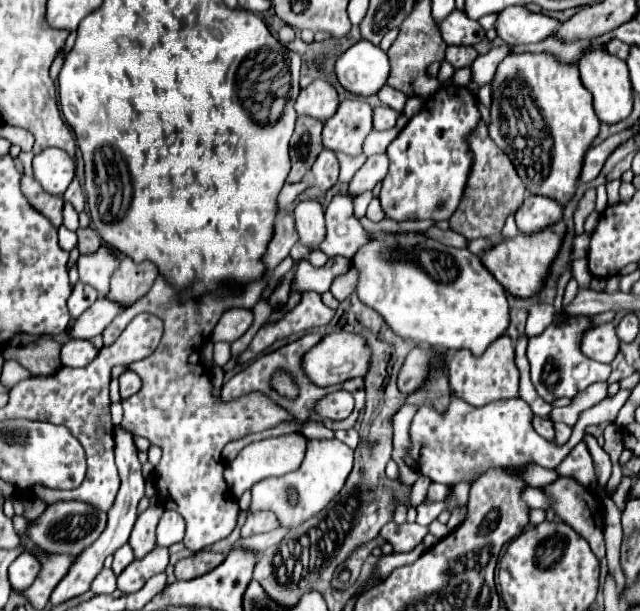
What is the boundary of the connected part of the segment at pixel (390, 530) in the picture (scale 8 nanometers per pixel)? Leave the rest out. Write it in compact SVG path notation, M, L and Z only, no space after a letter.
M386 523L382 527L382 537L394 545L394 551L410 551L414 549L424 535L428 533L428 527L422 527L418 523Z

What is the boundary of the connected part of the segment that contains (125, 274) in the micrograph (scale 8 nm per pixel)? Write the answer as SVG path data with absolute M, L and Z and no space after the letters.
M124 257L122 265L118 267L118 273L114 273L112 277L108 299L132 305L150 291L156 277L158 277L158 267L154 263L150 261L136 263L130 257Z

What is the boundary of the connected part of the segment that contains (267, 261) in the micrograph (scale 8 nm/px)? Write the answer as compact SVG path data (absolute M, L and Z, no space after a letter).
M280 215L276 219L276 227L274 227L274 235L272 241L262 257L262 263L266 265L268 271L274 271L278 267L278 263L290 253L292 245L296 243L296 229L294 229L294 219L292 215Z

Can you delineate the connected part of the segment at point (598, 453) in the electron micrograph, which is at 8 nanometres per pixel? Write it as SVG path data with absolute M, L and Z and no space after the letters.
M586 433L584 435L584 443L592 455L592 461L594 461L594 469L596 469L596 479L598 479L598 485L606 485L606 481L610 479L610 473L612 473L612 463L610 463L610 457L608 453L598 445L596 437Z

